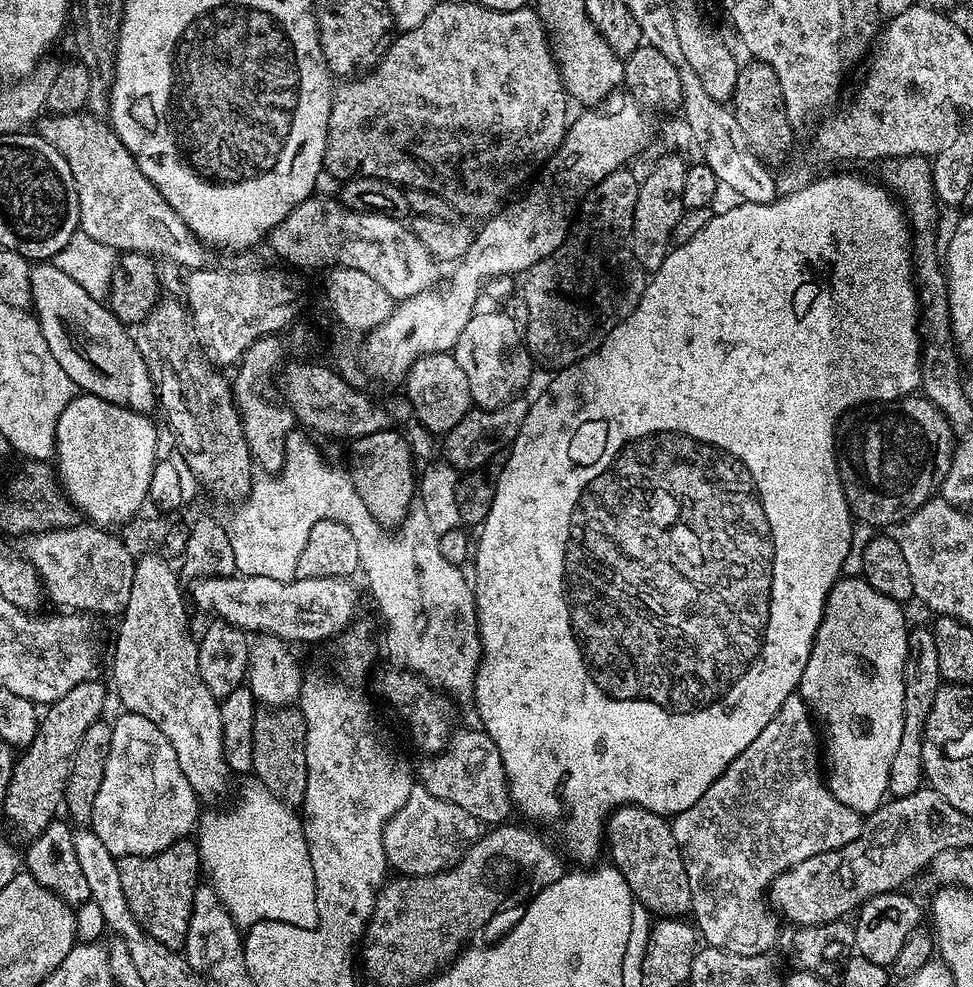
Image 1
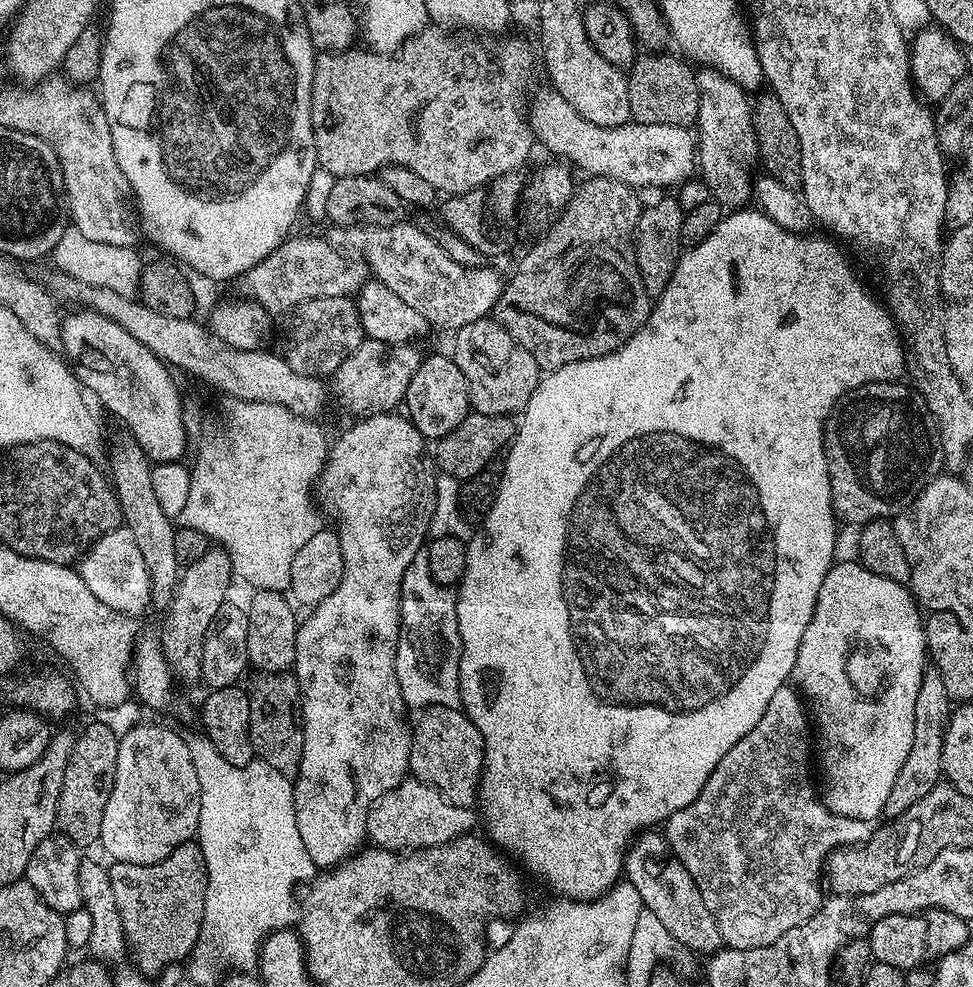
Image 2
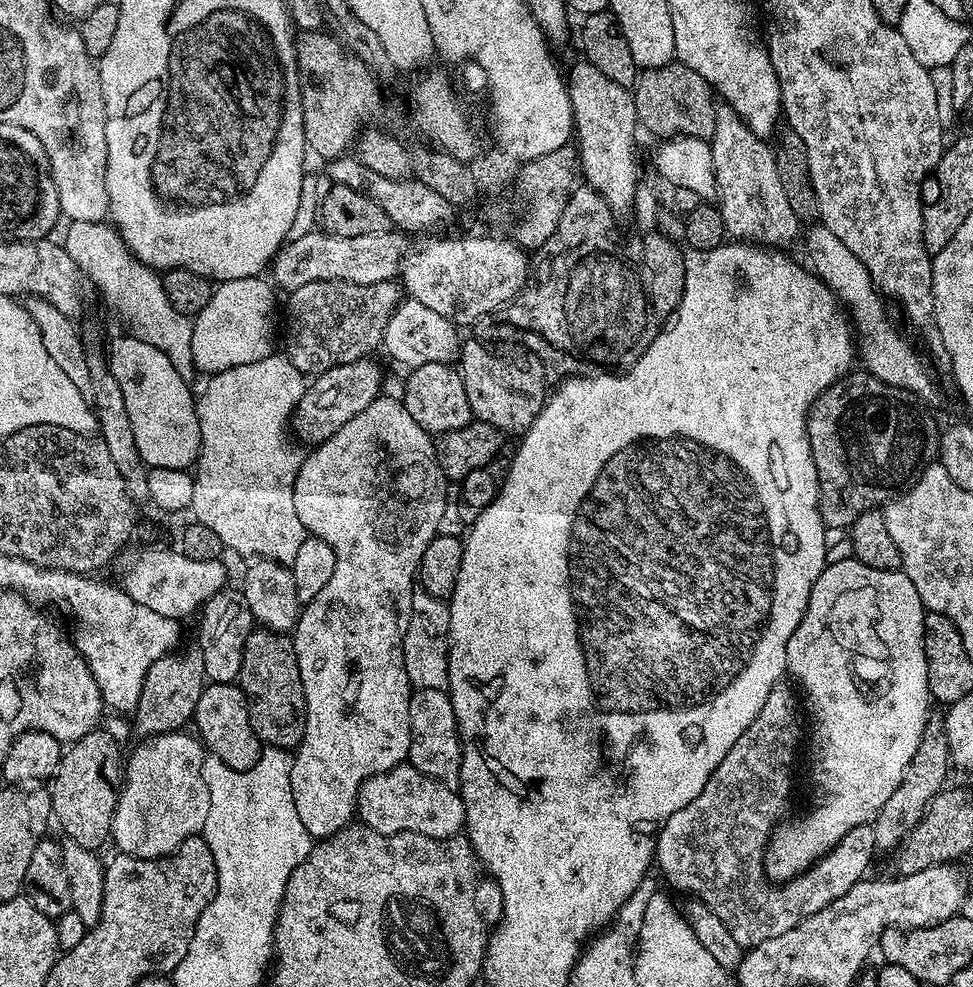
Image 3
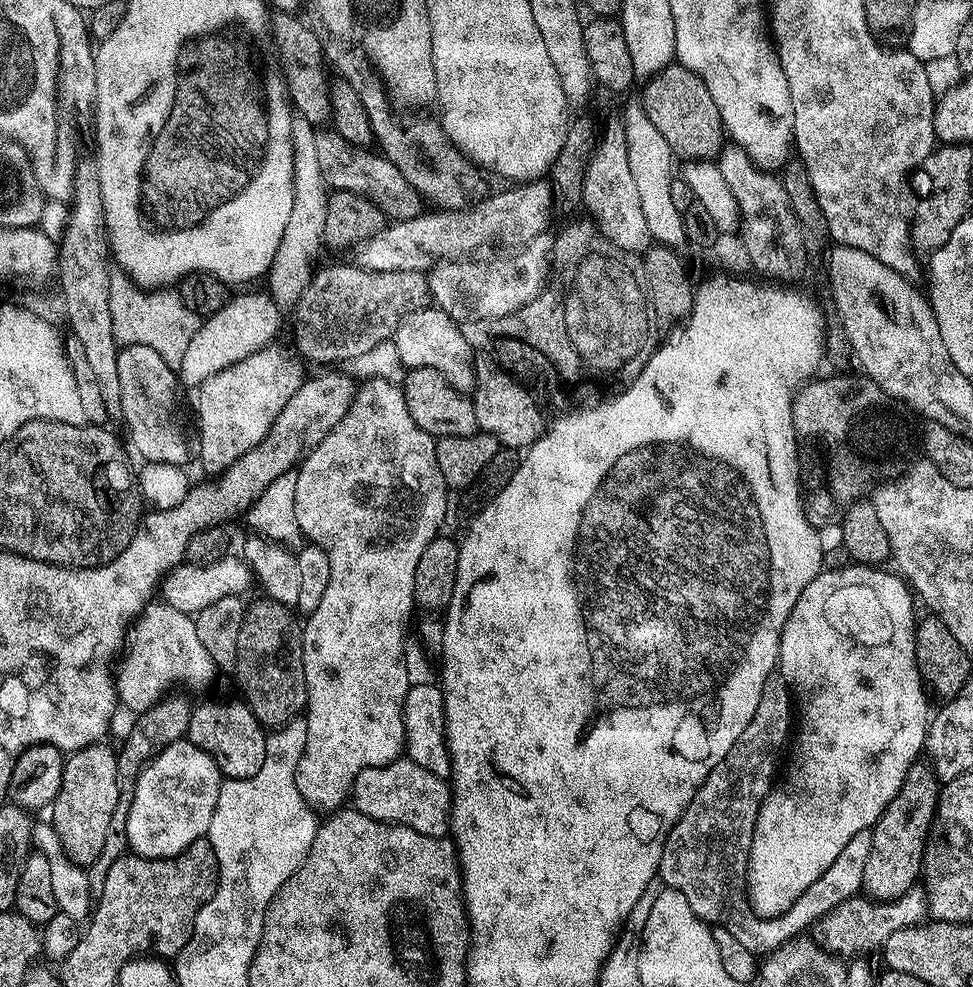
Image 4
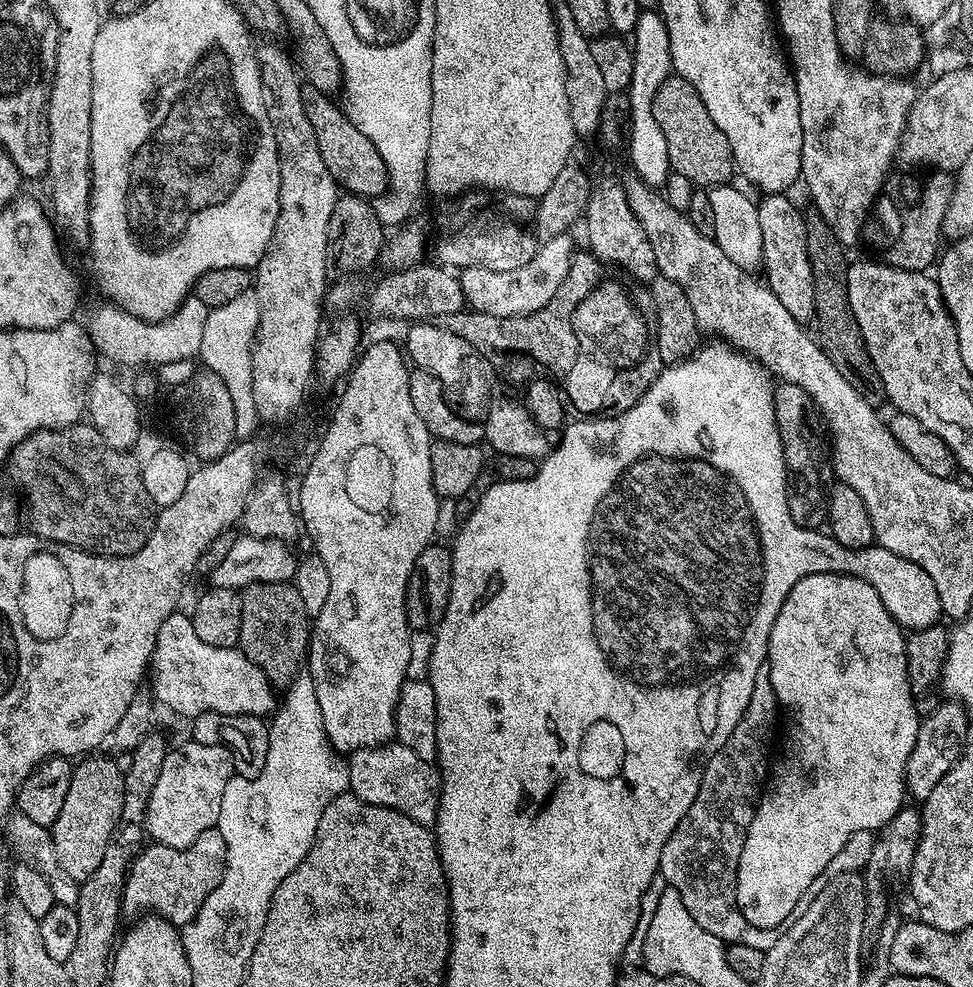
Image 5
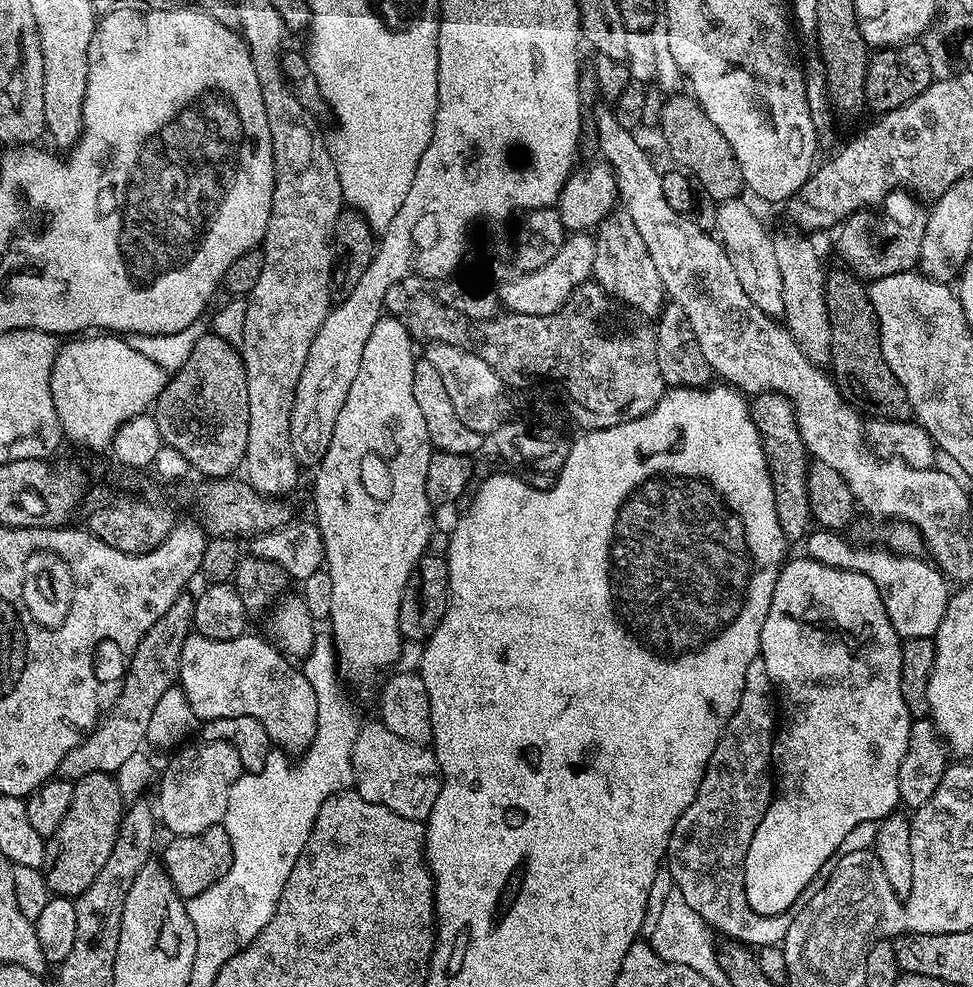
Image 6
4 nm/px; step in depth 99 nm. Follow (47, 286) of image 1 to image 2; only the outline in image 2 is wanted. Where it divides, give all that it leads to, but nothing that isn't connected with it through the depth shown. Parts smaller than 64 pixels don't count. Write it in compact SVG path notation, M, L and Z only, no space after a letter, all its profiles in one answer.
M72 310L69 316L67 314L63 317L60 328L60 348L81 385L104 403L106 411L113 412L122 423L128 424L127 431L138 442L138 446L142 446L142 450L153 465L179 461L184 447L190 443L190 440L186 426L182 422L184 405L182 392L176 389L176 380L171 376L173 373L169 365L157 358L150 350L146 350L146 346L142 346L142 342L138 342L134 334L126 334L126 330L118 326L118 322L110 322L110 318L97 312Z

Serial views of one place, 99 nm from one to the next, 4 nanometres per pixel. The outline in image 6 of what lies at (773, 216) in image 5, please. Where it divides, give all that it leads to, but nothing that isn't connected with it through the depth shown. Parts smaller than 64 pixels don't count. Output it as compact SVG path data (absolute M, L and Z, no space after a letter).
M779 236L774 239L774 255L782 273L782 323L810 362L821 366L832 363L830 350L830 314L826 310L824 278L826 267L820 261L820 252L804 236Z

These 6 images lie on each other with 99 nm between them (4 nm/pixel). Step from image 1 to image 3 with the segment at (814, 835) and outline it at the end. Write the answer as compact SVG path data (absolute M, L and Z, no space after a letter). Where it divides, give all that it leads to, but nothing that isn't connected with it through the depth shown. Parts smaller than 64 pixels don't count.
M781 682L772 687L770 694L766 694L762 710L758 710L758 718L750 722L746 734L742 734L738 742L730 746L726 758L718 762L718 766L710 774L710 782L702 786L702 794L698 794L698 798L694 798L690 806L682 806L682 810L670 814L670 818L660 827L656 836L654 860L658 868L660 864L661 874L678 891L689 892L689 897L704 903L710 911L713 911L744 950L766 942L766 938L778 938L786 934L786 930L798 926L798 922L818 914L818 910L842 898L842 894L846 894L850 886L854 886L869 875L868 867L872 864L872 855L877 855L878 852L872 825L863 824L850 830L850 834L843 836L799 878L783 886L777 886L769 881L768 874L764 870L764 851L768 849L772 833L781 823L780 815L788 808L792 763L796 760L796 747L800 744L802 704L794 688L792 693L791 687L793 688L793 685L788 682Z

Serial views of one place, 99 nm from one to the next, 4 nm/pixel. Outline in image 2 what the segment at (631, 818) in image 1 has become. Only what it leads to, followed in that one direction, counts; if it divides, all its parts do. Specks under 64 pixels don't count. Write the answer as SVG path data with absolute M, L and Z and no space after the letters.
M646 830L638 835L625 856L625 879L641 895L644 907L657 915L667 931L674 937L679 947L709 956L720 951L723 946L721 931L706 902L702 899L697 883L679 859L671 854L667 837L656 830Z

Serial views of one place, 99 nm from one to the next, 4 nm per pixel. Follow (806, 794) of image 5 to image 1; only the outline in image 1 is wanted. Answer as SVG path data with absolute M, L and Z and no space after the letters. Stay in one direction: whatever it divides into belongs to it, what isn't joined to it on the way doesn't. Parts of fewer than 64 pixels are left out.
M844 576L837 580L828 595L798 689L811 715L824 723L822 748L826 753L828 788L842 806L850 806L850 810L861 814L870 813L885 803L890 762L894 762L898 742L902 742L904 667L908 661L910 624L904 621L904 612L900 608L903 608L901 601L886 598L886 594L874 590L874 586L860 576Z

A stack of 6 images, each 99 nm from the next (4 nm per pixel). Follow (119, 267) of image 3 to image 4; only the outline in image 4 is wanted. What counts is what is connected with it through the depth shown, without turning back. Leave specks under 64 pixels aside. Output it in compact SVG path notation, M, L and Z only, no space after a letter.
M110 271L110 322L113 326L114 338L117 345L150 346L150 350L162 354L166 362L178 366L182 362L182 354L190 347L190 338L200 329L202 320L195 308L183 300L176 290L145 290L137 287L125 272Z

